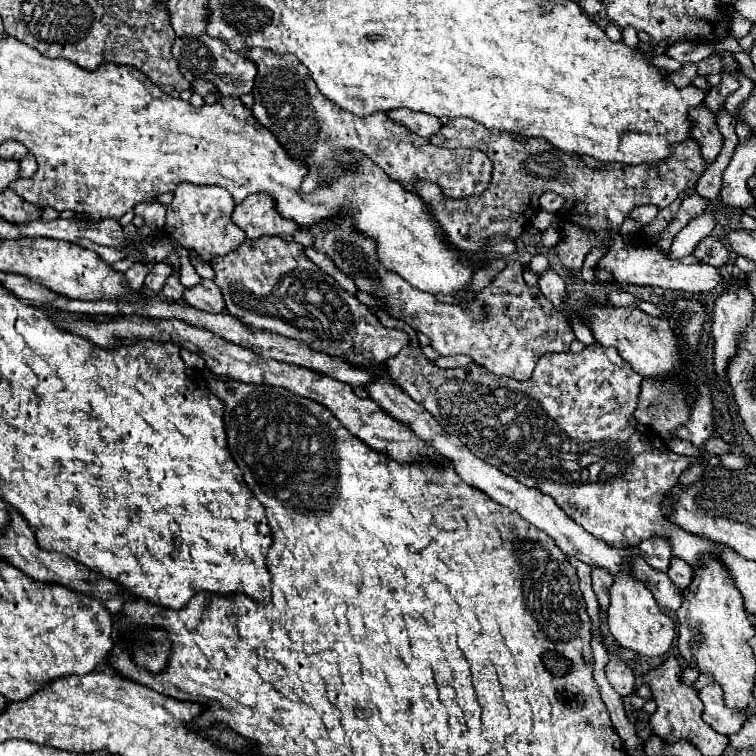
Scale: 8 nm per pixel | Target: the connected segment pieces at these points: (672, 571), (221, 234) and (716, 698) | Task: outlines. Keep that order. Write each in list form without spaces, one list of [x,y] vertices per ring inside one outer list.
[[[673,557],[673,559],[671,559],[671,565],[669,565],[667,575],[669,575],[671,583],[683,591],[683,589],[687,589],[687,585],[689,585],[689,583],[691,583],[691,579],[693,579],[693,569],[691,569],[689,565],[685,565],[685,561],[683,561],[683,559]]]
[[[179,185],[173,191],[173,203],[167,207],[167,225],[165,231],[173,245],[183,247],[187,253],[197,253],[199,259],[211,263],[215,257],[223,257],[245,241],[245,233],[231,221],[233,199],[227,189],[219,187],[195,187]]]
[[[711,683],[699,691],[699,699],[703,701],[703,720],[721,735],[733,735],[743,725],[743,713],[735,713],[733,709],[725,707],[723,691],[717,683]]]

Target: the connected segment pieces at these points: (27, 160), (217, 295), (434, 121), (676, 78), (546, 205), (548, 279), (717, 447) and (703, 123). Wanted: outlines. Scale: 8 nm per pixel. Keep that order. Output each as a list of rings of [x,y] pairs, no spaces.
[[[28,153],[23,160],[20,161],[20,177],[30,178],[37,171],[37,162],[31,153]]]
[[[203,279],[197,287],[187,289],[183,299],[199,311],[207,311],[207,313],[209,311],[211,313],[223,313],[225,311],[225,301],[223,301],[221,289],[213,281],[207,281],[207,279]]]
[[[405,109],[405,117],[403,117],[403,111],[391,111],[391,121],[407,127],[411,133],[415,135],[421,135],[421,137],[429,137],[433,133],[439,131],[441,123],[437,117],[431,117],[429,113],[413,113],[409,109]]]
[[[687,63],[687,65],[683,65],[677,73],[669,73],[667,79],[669,79],[671,83],[679,85],[679,87],[687,87],[687,85],[691,85],[691,81],[695,79],[695,75],[697,75],[697,65]]]
[[[547,191],[547,193],[541,195],[541,209],[543,209],[543,211],[557,213],[557,211],[563,207],[563,203],[565,203],[565,197],[561,197],[561,195],[557,195],[557,193]]]
[[[545,269],[541,275],[539,275],[539,289],[543,291],[543,295],[547,299],[553,301],[553,305],[557,309],[561,309],[561,303],[559,299],[563,299],[563,291],[565,291],[565,281],[553,271],[553,269]]]
[[[709,437],[703,445],[703,449],[707,453],[713,453],[713,455],[723,455],[729,451],[729,443],[725,443],[721,437]]]
[[[703,105],[703,107],[691,109],[691,121],[695,123],[693,129],[691,129],[691,137],[695,141],[699,141],[703,161],[707,161],[707,165],[711,165],[717,159],[721,147],[723,147],[723,137],[717,129],[715,117],[707,109],[707,105]]]

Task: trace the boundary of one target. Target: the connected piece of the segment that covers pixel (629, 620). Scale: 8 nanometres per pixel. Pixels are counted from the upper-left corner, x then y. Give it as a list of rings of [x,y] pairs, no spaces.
[[[623,567],[619,575],[615,575],[607,615],[609,615],[609,631],[621,647],[627,647],[645,657],[659,657],[671,649],[675,637],[675,623],[655,603],[651,591],[641,581],[629,575],[627,567]]]

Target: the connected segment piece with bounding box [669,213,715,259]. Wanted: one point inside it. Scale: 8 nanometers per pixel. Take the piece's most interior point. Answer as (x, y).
(686, 241)

